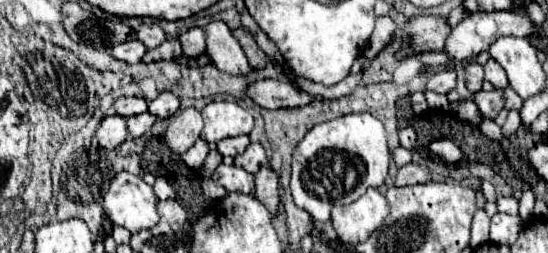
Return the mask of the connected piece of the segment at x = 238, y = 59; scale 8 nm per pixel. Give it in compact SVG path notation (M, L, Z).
M222 20L210 22L204 28L204 34L206 34L206 54L218 66L218 70L228 74L248 74L252 70L226 22Z

